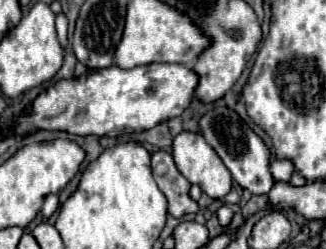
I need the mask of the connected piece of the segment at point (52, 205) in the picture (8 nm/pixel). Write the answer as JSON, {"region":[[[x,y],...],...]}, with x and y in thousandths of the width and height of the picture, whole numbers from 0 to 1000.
{"region":[[[153,779],[138,791],[138,815],[132,815],[126,859],[138,880],[150,880],[172,843],[181,835],[184,811],[178,783],[172,779]]]}

